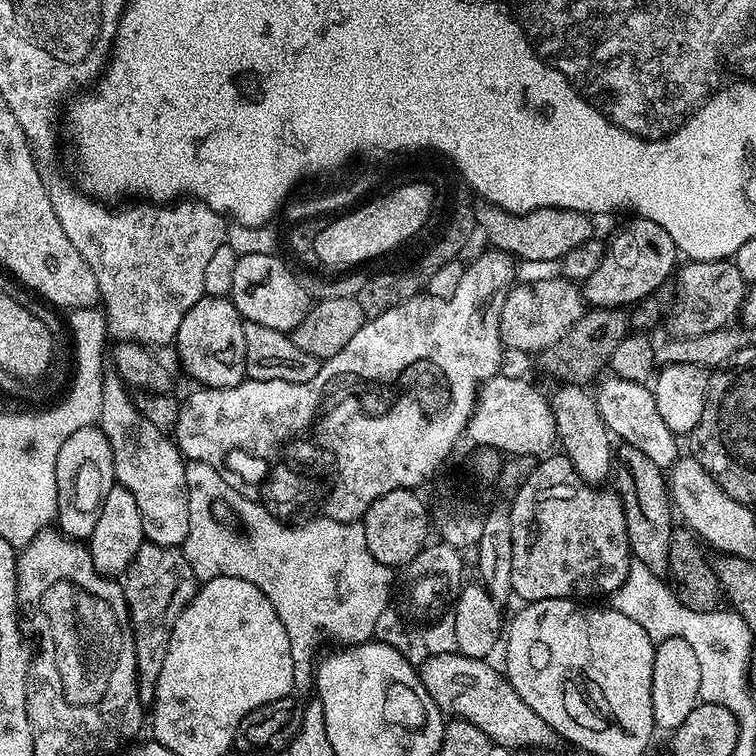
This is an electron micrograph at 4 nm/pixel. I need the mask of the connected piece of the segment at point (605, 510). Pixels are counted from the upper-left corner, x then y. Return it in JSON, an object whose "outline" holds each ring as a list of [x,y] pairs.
{"outline":[[[552,454],[537,463],[535,470],[530,474],[530,478],[526,478],[523,486],[517,490],[515,496],[511,497],[512,569],[510,570],[510,578],[512,579],[512,591],[517,597],[521,596],[521,601],[531,602],[534,600],[549,600],[550,598],[562,598],[563,600],[569,598],[592,598],[588,596],[607,596],[608,598],[622,586],[634,561],[632,547],[628,545],[628,535],[626,534],[626,514],[622,510],[620,497],[616,495],[615,491],[600,491],[604,490],[597,490],[593,485],[584,482],[583,478],[574,470],[574,466],[569,462],[567,456]]]}

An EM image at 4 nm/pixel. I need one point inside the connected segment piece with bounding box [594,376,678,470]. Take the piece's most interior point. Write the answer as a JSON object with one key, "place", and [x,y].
{"place":[628,409]}

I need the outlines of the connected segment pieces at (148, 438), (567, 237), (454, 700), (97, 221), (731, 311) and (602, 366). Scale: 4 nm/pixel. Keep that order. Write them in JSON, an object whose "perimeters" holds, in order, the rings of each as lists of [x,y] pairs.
{"perimeters":[[[[105,375],[98,427],[109,440],[113,452],[115,483],[134,494],[138,514],[142,514],[145,541],[174,548],[183,545],[190,530],[190,506],[184,469],[186,461],[180,455],[173,437],[158,430],[158,426],[146,422],[144,415],[136,408],[136,400],[128,395],[129,389],[119,375]]],[[[539,208],[529,212],[524,220],[508,219],[503,213],[488,209],[480,212],[480,220],[496,244],[529,256],[534,261],[562,260],[576,246],[582,245],[594,236],[593,217],[589,213],[565,208]]],[[[457,650],[429,655],[424,665],[419,665],[420,681],[426,686],[426,694],[434,698],[440,711],[457,720],[465,720],[494,742],[507,748],[551,749],[558,737],[549,724],[542,722],[526,702],[514,690],[507,675],[499,667],[491,668],[487,659],[463,656]]],[[[45,171],[43,177],[46,190],[50,194],[50,206],[54,206],[54,214],[58,214],[58,222],[62,222],[62,230],[66,230],[66,238],[70,238],[71,244],[78,249],[78,254],[82,254],[82,258],[86,258],[86,266],[90,266],[90,270],[94,270],[94,278],[98,278],[98,290],[103,304],[102,311],[108,317],[109,337],[116,342],[131,342],[145,346],[171,345],[178,334],[178,326],[182,326],[182,318],[186,318],[186,310],[190,310],[190,306],[194,306],[194,302],[198,302],[205,296],[206,265],[210,263],[210,257],[214,255],[214,250],[218,250],[218,246],[222,246],[226,242],[228,235],[228,224],[225,217],[221,213],[215,212],[210,206],[206,206],[202,201],[191,198],[181,198],[175,202],[132,202],[129,203],[132,204],[129,208],[120,208],[115,212],[112,209],[115,207],[89,196],[73,181],[72,185],[66,177],[59,176],[56,172]]],[[[732,260],[689,261],[677,271],[676,296],[664,323],[671,337],[704,336],[728,326],[743,307],[748,284]]],[[[589,307],[584,316],[578,318],[578,322],[574,322],[566,334],[562,334],[562,338],[554,342],[554,346],[539,353],[538,360],[550,375],[557,376],[557,381],[584,386],[587,385],[587,380],[595,381],[608,368],[610,354],[614,354],[618,342],[622,342],[629,331],[630,316],[625,309]]]]}

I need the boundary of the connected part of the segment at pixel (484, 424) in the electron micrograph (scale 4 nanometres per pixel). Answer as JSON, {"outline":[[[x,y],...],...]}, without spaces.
{"outline":[[[504,375],[492,376],[480,385],[476,403],[472,405],[472,413],[468,419],[467,439],[472,439],[476,446],[496,448],[501,454],[508,456],[540,458],[551,453],[558,437],[549,401],[545,397],[543,400],[526,381]]]}

